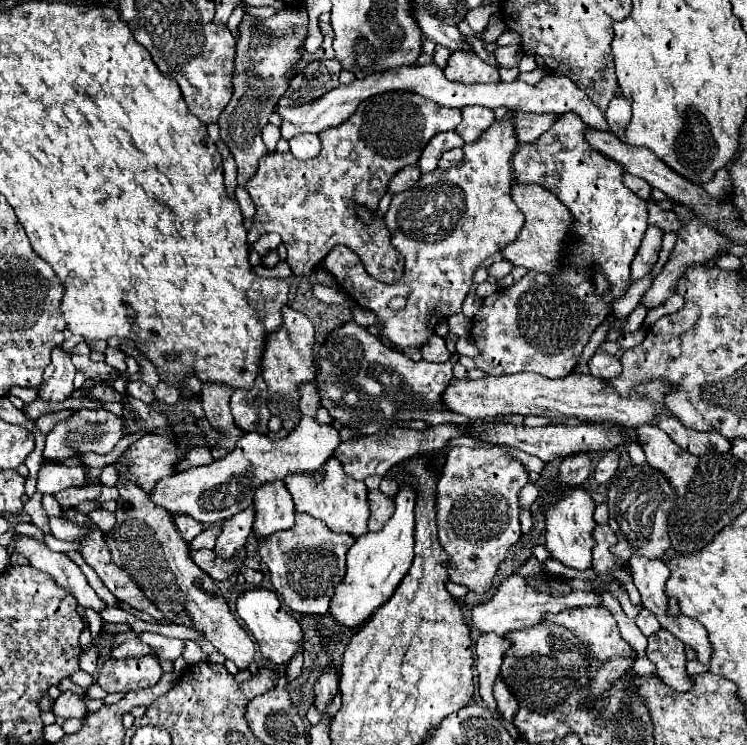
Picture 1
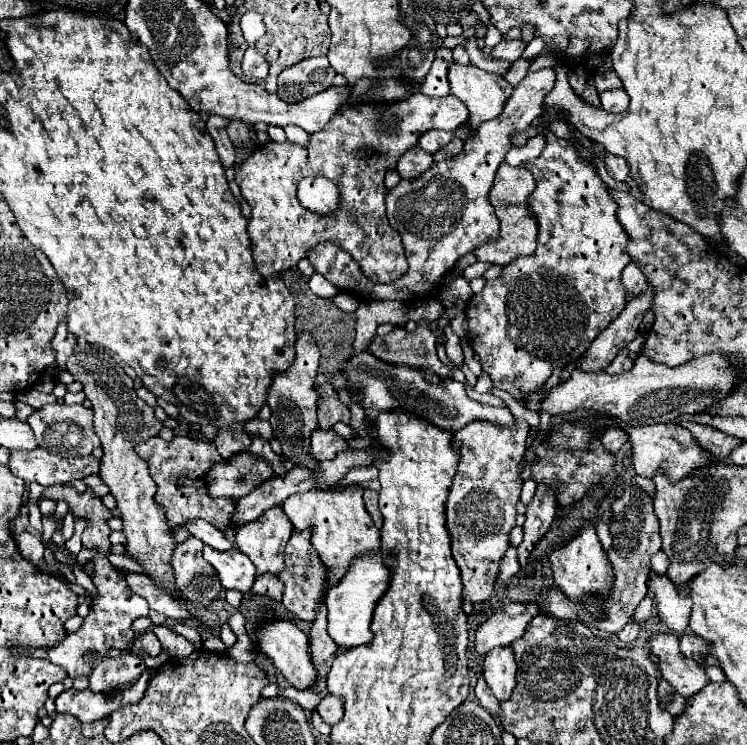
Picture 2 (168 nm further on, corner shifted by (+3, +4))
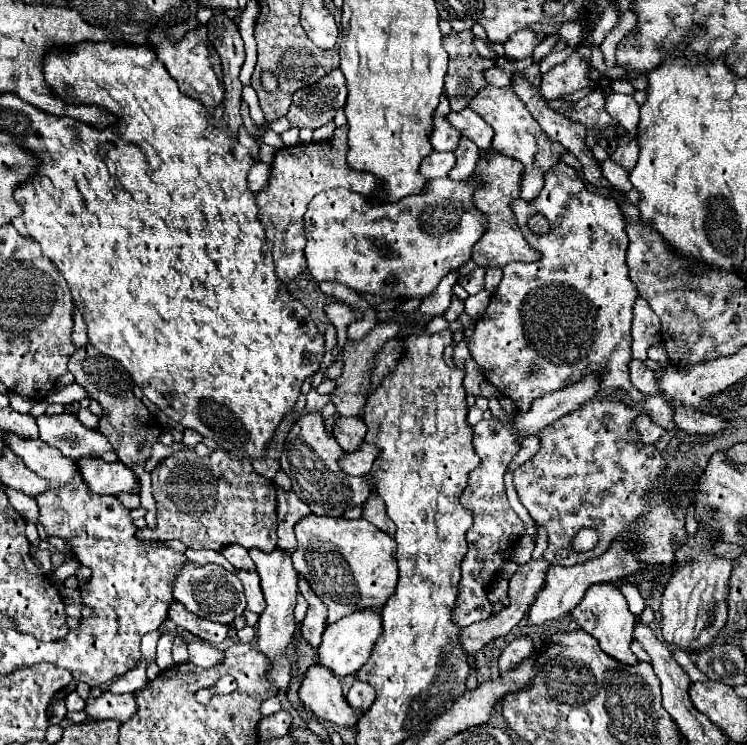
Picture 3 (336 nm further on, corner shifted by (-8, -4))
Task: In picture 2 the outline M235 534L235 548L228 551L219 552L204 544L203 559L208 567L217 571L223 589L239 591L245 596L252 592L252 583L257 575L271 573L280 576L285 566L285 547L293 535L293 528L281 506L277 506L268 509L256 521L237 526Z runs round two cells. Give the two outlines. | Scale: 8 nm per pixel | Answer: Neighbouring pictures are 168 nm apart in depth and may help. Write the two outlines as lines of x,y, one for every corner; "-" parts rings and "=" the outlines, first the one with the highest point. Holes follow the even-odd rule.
281,506
268,509
256,521
237,526
235,534
235,548
250,558
250,561
256,566
258,576
266,573
280,576
280,572
283,571
285,566
285,547
291,535
293,535
292,523
288,520
288,516
284,513
=
209,545
203,547
203,559
208,567
217,571
223,589
239,591
242,595
252,592
256,579
256,566
237,548
219,552

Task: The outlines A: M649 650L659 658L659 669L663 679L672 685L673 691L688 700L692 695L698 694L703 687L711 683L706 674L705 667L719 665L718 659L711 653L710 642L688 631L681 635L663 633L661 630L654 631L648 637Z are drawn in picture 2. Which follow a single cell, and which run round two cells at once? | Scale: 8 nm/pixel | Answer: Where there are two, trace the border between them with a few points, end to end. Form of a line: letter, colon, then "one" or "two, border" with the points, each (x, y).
A: two, border (679, 635), (679, 649), (687, 657), (704, 667)

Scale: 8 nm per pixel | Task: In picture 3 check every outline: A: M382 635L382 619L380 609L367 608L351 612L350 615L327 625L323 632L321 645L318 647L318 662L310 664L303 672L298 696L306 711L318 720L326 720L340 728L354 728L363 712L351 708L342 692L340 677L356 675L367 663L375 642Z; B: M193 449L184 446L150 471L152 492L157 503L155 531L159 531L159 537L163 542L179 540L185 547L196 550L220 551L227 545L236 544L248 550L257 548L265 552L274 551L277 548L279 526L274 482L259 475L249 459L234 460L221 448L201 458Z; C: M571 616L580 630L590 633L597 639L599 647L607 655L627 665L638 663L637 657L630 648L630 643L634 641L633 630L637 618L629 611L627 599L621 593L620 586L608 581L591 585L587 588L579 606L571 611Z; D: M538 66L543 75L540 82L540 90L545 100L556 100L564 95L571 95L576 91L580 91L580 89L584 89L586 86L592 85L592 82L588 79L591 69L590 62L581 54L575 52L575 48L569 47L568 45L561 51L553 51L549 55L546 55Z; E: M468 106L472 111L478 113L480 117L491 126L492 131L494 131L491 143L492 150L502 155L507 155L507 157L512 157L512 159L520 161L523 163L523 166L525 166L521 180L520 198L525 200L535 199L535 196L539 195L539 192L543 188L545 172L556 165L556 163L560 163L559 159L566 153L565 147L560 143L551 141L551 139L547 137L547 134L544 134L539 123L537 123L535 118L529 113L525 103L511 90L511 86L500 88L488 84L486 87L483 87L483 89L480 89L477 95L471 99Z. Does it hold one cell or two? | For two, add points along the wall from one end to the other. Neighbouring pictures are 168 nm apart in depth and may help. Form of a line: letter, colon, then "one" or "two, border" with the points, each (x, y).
A: two, border (318, 662), (329, 669), (339, 677)
B: one
C: one
D: two, border (574, 52), (558, 64), (543, 75)
E: one

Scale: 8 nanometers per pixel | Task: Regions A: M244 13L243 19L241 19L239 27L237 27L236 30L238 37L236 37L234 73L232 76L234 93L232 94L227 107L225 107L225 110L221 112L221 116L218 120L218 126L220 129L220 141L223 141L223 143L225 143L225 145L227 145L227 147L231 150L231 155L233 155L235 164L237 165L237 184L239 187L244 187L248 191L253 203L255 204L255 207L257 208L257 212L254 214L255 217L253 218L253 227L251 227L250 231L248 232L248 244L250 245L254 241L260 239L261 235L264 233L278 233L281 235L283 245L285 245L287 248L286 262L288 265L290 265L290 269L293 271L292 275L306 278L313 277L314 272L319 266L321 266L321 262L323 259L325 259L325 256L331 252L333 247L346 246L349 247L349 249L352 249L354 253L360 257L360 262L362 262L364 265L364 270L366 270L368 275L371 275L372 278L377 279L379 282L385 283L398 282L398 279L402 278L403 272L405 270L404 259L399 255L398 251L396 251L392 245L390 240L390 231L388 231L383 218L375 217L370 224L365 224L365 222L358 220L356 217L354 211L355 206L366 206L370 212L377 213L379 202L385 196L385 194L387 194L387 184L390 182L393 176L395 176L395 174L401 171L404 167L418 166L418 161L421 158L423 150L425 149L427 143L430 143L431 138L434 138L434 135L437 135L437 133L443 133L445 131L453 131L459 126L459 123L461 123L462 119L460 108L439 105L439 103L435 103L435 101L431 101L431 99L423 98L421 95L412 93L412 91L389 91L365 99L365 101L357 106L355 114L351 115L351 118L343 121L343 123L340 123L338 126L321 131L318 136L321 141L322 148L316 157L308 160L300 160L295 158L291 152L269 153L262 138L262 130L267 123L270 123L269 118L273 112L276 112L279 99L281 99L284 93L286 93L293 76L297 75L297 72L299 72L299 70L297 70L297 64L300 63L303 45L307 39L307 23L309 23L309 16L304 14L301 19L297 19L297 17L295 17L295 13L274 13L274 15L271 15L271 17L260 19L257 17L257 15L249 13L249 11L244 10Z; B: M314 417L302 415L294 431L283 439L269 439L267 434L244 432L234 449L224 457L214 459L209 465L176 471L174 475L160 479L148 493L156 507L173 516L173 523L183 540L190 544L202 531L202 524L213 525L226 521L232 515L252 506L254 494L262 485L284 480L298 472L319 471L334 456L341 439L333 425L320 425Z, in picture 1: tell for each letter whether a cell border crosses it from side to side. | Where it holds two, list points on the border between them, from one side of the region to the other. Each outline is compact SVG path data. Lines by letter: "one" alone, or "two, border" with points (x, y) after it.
A: two, border (267, 151), (258, 160), (256, 171), (248, 179), (244, 187)
B: two, border (173, 516), (175, 514), (188, 514), (201, 524)

